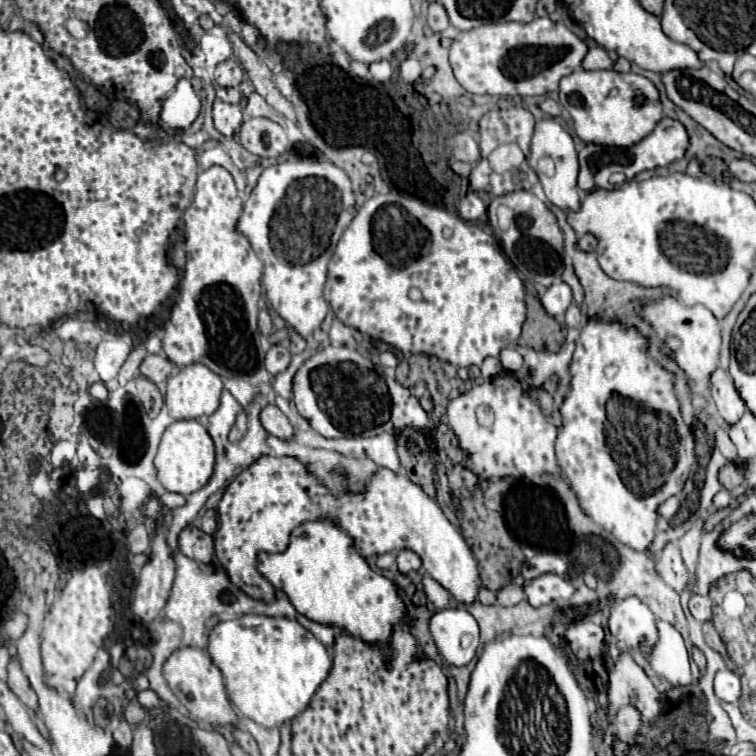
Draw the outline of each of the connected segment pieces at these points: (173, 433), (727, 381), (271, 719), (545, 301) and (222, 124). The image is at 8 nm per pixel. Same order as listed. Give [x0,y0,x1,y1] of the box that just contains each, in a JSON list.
[[154,421,216,495],[710,369,746,423],[208,615,332,727],[542,281,572,317],[214,99,244,137]]

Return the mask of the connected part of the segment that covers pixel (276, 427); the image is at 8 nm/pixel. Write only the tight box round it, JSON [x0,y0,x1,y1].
[260,405,294,441]

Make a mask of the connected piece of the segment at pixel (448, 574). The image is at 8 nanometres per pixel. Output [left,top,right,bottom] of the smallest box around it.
[214,457,482,605]

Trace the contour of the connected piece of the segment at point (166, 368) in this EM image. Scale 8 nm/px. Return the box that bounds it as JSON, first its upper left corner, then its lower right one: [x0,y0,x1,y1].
[140,355,174,383]

